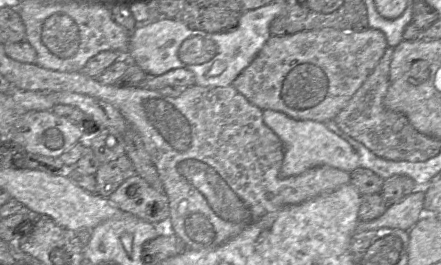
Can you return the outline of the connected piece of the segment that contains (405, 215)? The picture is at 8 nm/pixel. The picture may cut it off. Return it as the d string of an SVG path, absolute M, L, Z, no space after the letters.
M419 188L402 201L388 206L385 213L372 221L360 221L356 233L378 230L381 228L409 230L424 216L424 190Z

